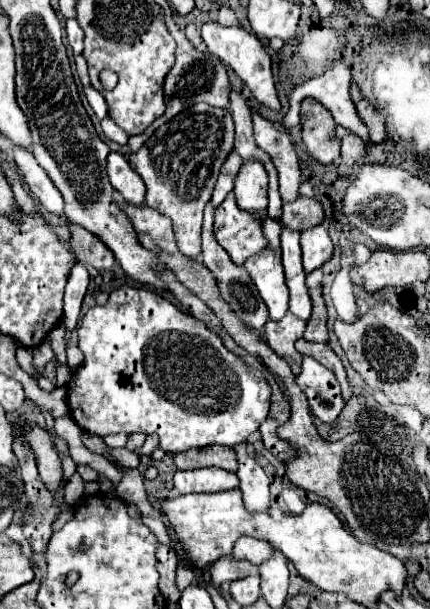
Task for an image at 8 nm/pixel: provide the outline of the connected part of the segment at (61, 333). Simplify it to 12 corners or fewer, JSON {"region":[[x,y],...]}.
{"region":[[59,323],[48,334],[59,363],[67,363],[66,327]]}

